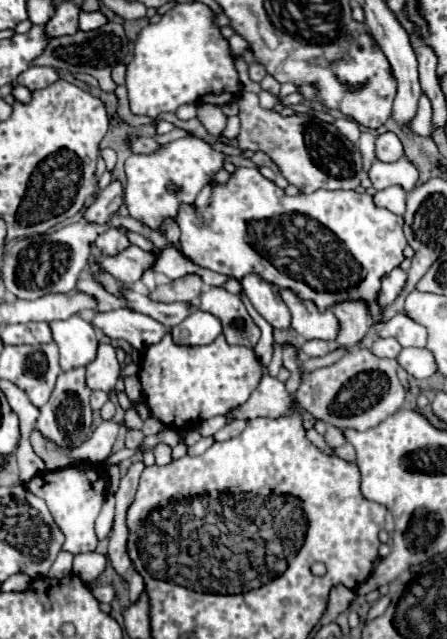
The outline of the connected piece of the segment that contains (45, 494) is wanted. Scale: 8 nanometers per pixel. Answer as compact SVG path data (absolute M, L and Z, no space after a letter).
M79 461L77 465L69 465L65 469L55 469L55 471L39 471L39 475L31 477L25 487L41 497L57 527L65 535L63 551L79 555L79 553L89 553L95 551L97 547L97 535L95 535L95 519L105 503L107 497L107 467L103 463L89 463L89 461Z

